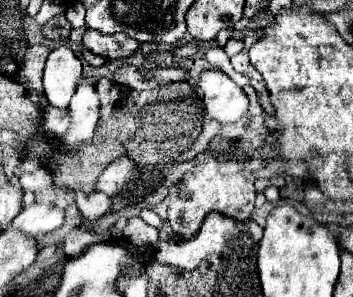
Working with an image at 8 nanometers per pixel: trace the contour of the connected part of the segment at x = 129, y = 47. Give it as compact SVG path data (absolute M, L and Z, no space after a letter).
M87 28L83 34L83 46L97 56L103 56L107 60L117 60L117 58L131 56L139 48L139 42L125 34L105 36L101 32Z

